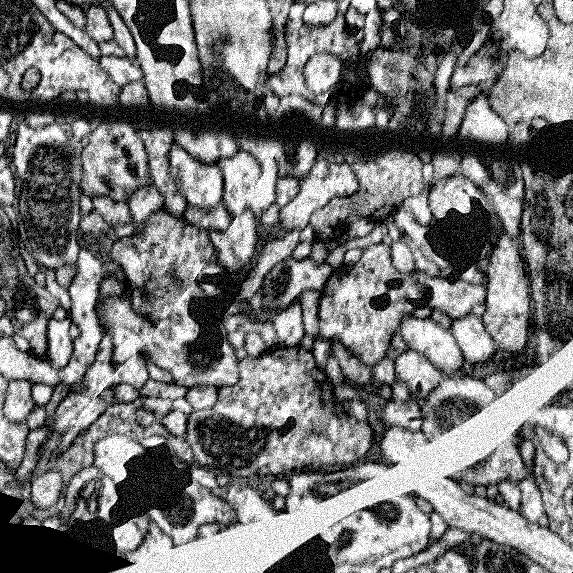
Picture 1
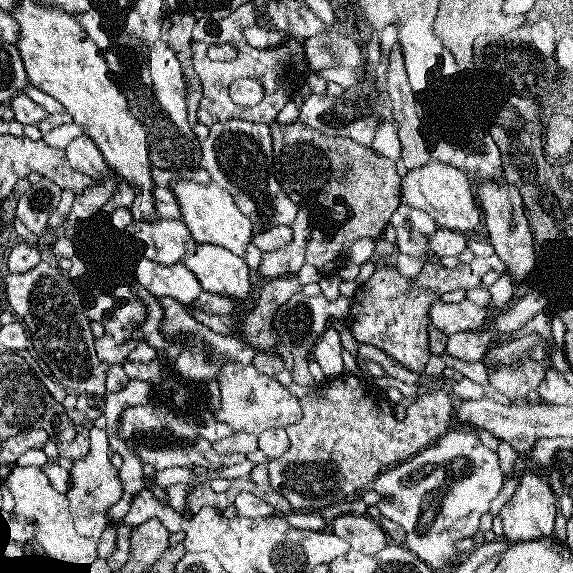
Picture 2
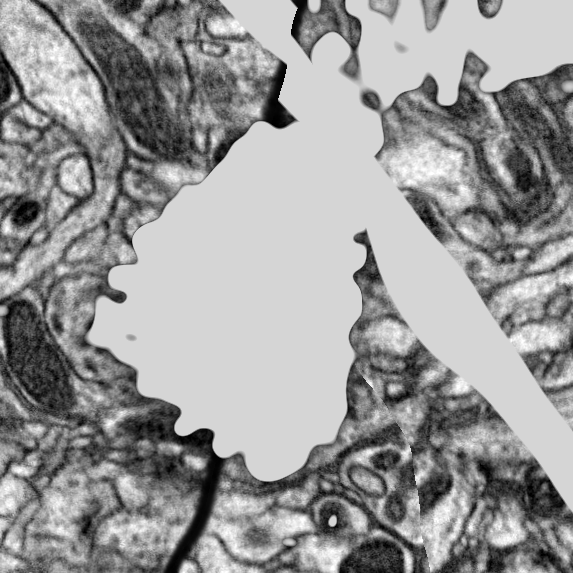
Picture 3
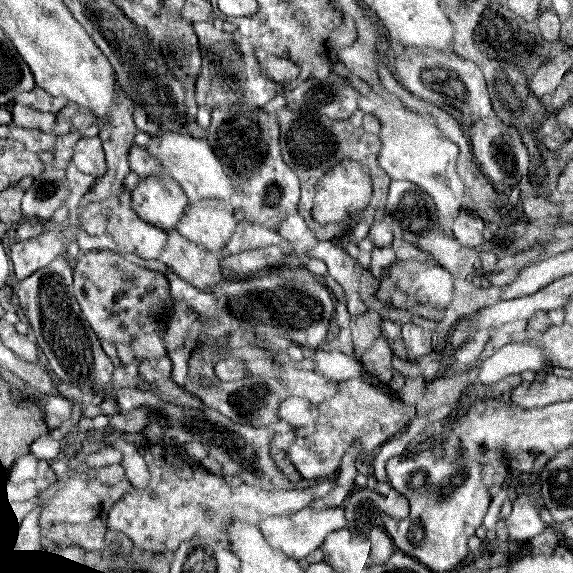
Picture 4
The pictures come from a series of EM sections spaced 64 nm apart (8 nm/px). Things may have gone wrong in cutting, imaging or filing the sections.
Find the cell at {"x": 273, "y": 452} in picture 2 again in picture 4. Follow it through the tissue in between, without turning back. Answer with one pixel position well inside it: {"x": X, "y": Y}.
{"x": 297, "y": 412}

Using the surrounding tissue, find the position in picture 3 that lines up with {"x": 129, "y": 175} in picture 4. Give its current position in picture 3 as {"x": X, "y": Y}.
{"x": 119, "y": 197}

